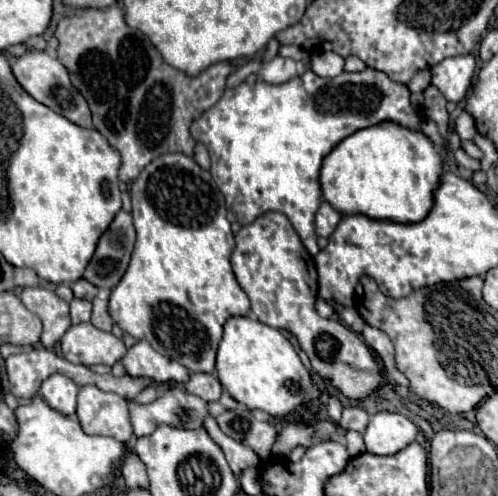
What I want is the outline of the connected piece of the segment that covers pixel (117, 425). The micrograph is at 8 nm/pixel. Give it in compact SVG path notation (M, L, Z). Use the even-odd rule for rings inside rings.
M96 385L80 387L76 415L82 429L90 435L106 435L118 441L132 437L128 401L116 393L100 391Z

